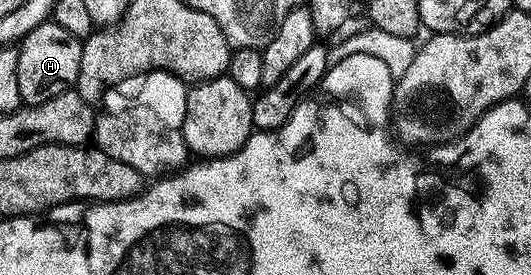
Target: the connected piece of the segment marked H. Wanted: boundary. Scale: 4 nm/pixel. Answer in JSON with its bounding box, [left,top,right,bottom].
[19,21,82,105]

